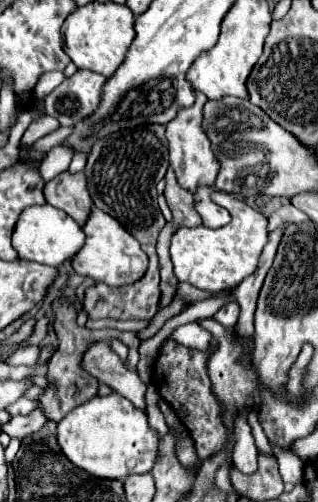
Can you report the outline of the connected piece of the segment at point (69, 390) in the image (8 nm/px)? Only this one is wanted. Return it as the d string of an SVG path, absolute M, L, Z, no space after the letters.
M59 297L53 301L53 329L57 333L59 339L59 347L53 353L51 361L49 361L49 369L47 369L47 387L43 389L43 393L39 395L37 403L43 411L43 415L47 415L47 419L51 421L61 421L71 409L79 407L81 403L93 399L97 395L97 379L87 375L87 371L81 369L81 359L85 349L89 349L89 345L93 341L101 341L101 339L119 339L129 347L128 368L135 369L139 362L139 339L133 333L119 333L119 331L111 331L111 329L103 329L103 331L91 331L87 327L79 327L77 325L77 311L71 299L67 297Z

